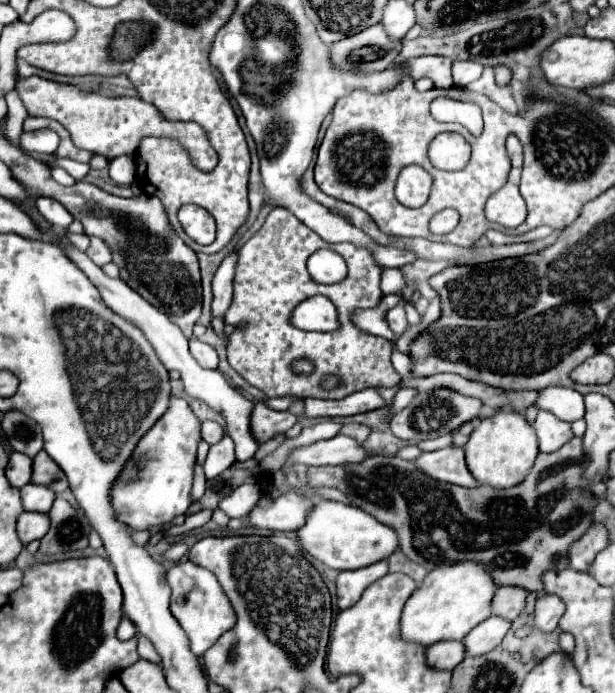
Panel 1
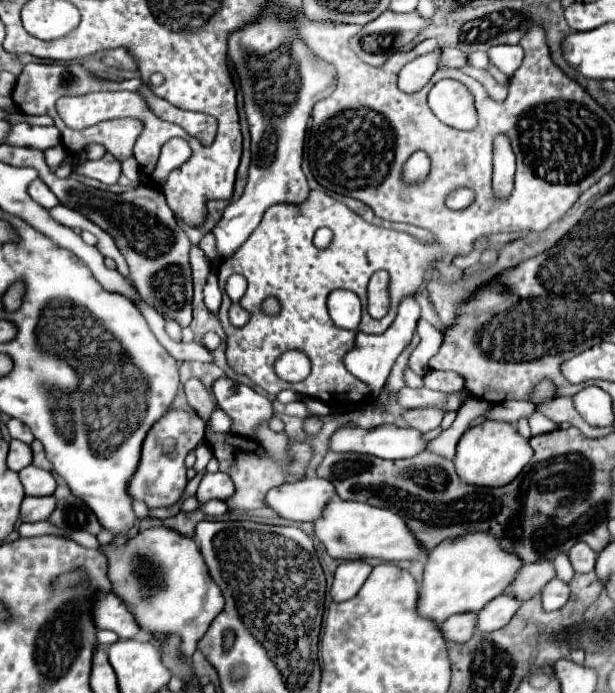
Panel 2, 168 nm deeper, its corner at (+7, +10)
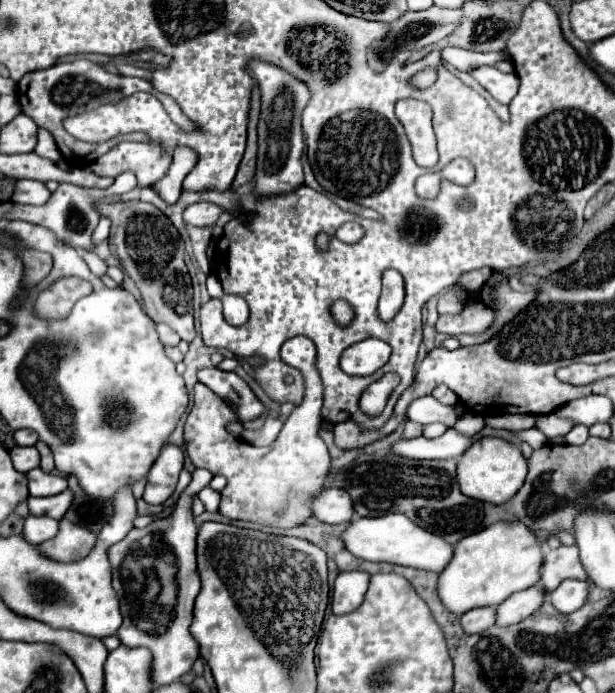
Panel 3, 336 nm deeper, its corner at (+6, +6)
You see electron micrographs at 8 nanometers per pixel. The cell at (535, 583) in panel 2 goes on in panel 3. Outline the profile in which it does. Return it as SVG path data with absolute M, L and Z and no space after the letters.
M560 546L556 550L550 550L546 554L546 564L542 568L538 586L548 588L552 592L566 578L576 578L576 580L588 578L586 570L580 562L580 556L578 556L578 546Z

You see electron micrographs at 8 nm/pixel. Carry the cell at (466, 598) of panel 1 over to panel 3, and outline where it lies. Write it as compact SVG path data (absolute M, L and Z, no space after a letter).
M496 522L454 546L454 556L438 578L438 594L450 612L462 616L478 606L498 606L514 592L540 580L544 552L538 536L522 522Z

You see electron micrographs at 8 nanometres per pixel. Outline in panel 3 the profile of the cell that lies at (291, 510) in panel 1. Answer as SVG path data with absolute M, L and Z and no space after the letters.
M328 488L320 492L312 502L314 516L326 524L342 524L354 518L352 498L342 488Z

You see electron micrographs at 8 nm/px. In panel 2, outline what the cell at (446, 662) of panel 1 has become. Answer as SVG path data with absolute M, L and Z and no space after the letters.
M475 614L473 616L451 616L449 620L445 620L445 624L441 624L439 630L445 640L463 644L475 634Z

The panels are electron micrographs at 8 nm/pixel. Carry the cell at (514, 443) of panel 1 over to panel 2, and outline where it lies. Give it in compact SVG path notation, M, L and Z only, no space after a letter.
M485 420L477 426L471 426L461 436L453 462L457 474L467 484L505 486L523 470L523 466L531 460L531 456L533 456L533 448L529 446L529 440L517 432L515 424L501 420Z

